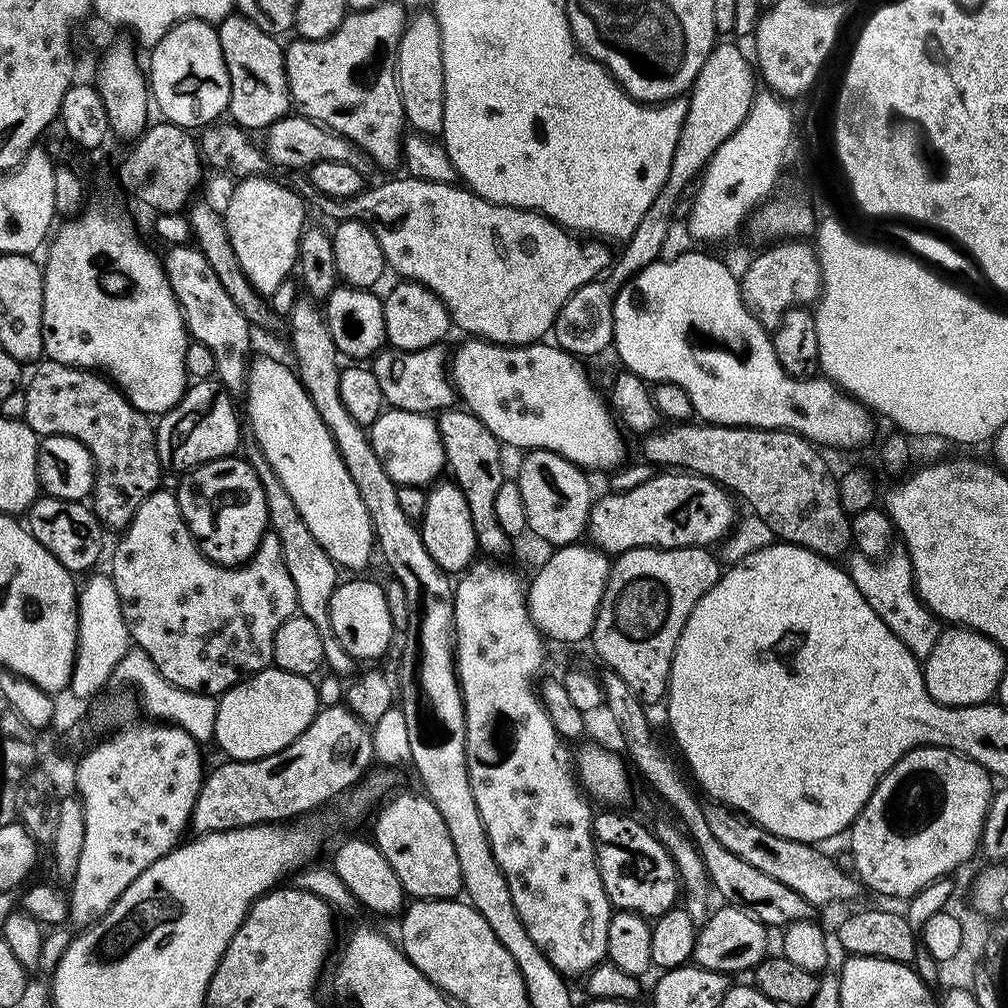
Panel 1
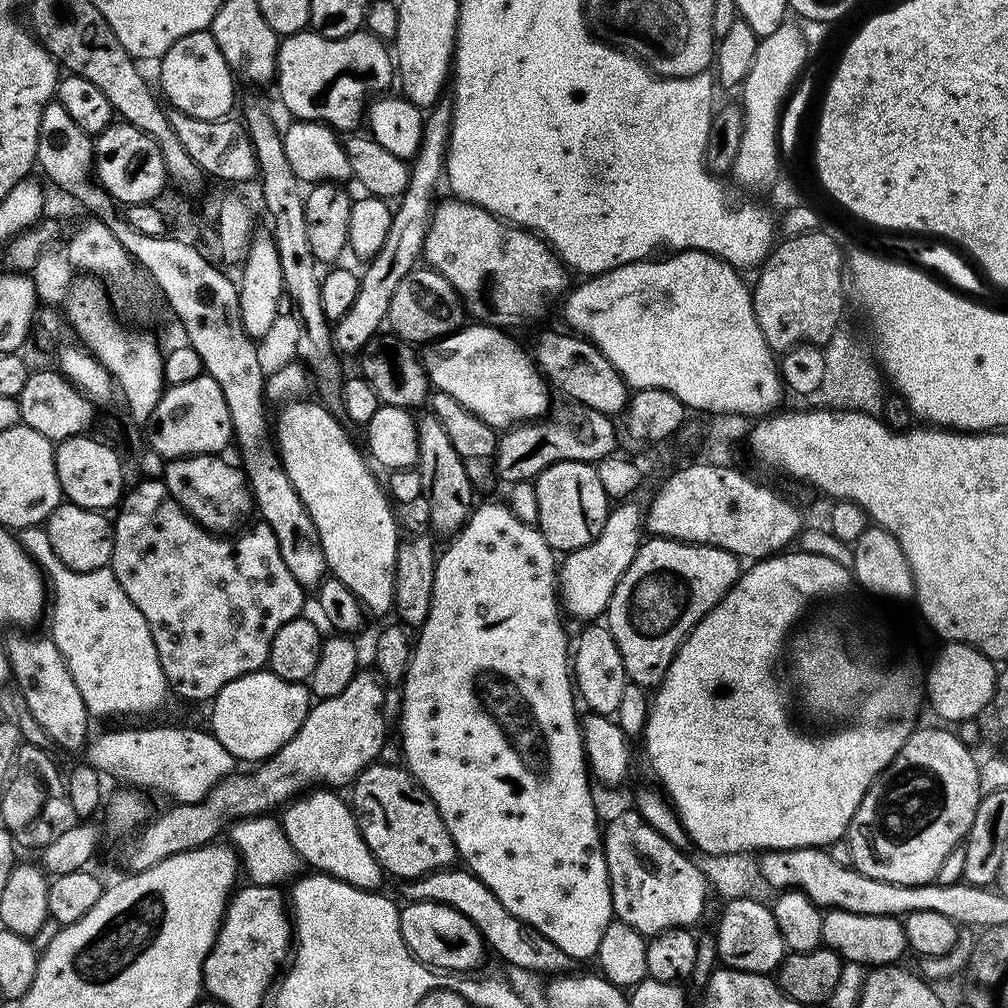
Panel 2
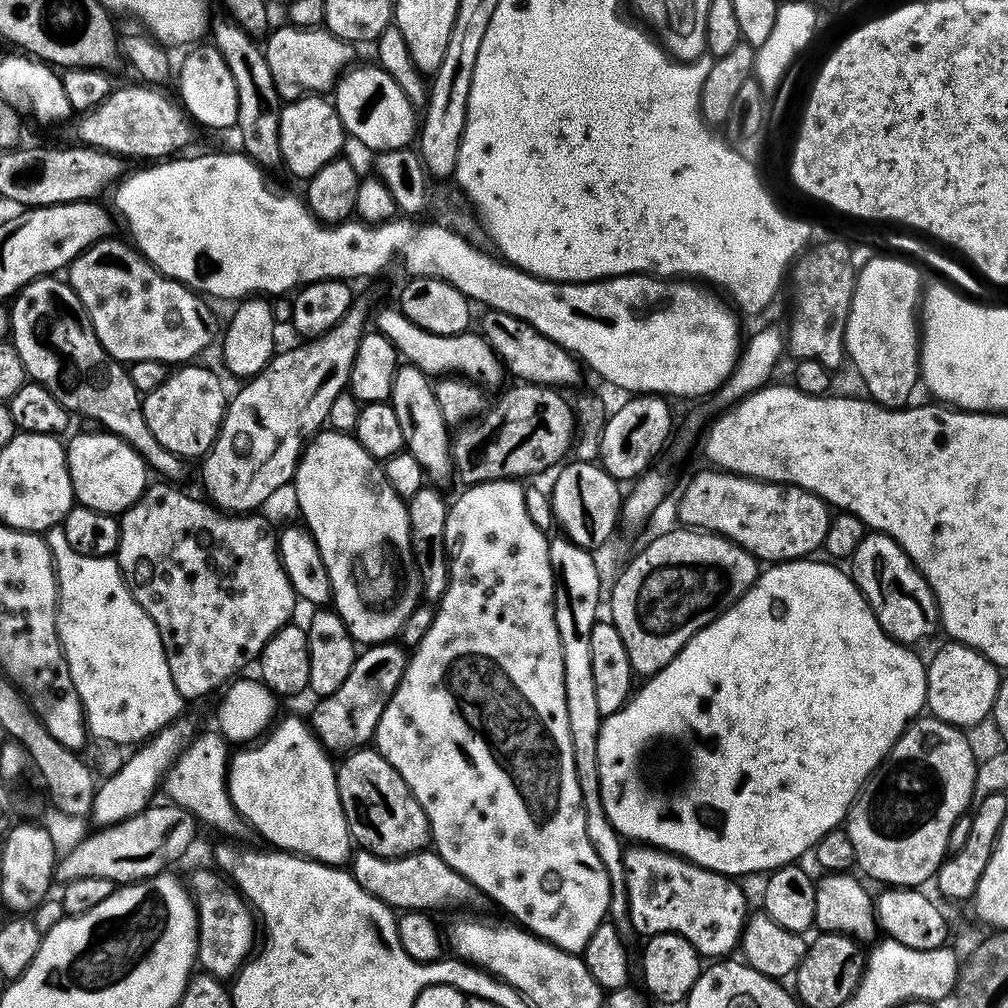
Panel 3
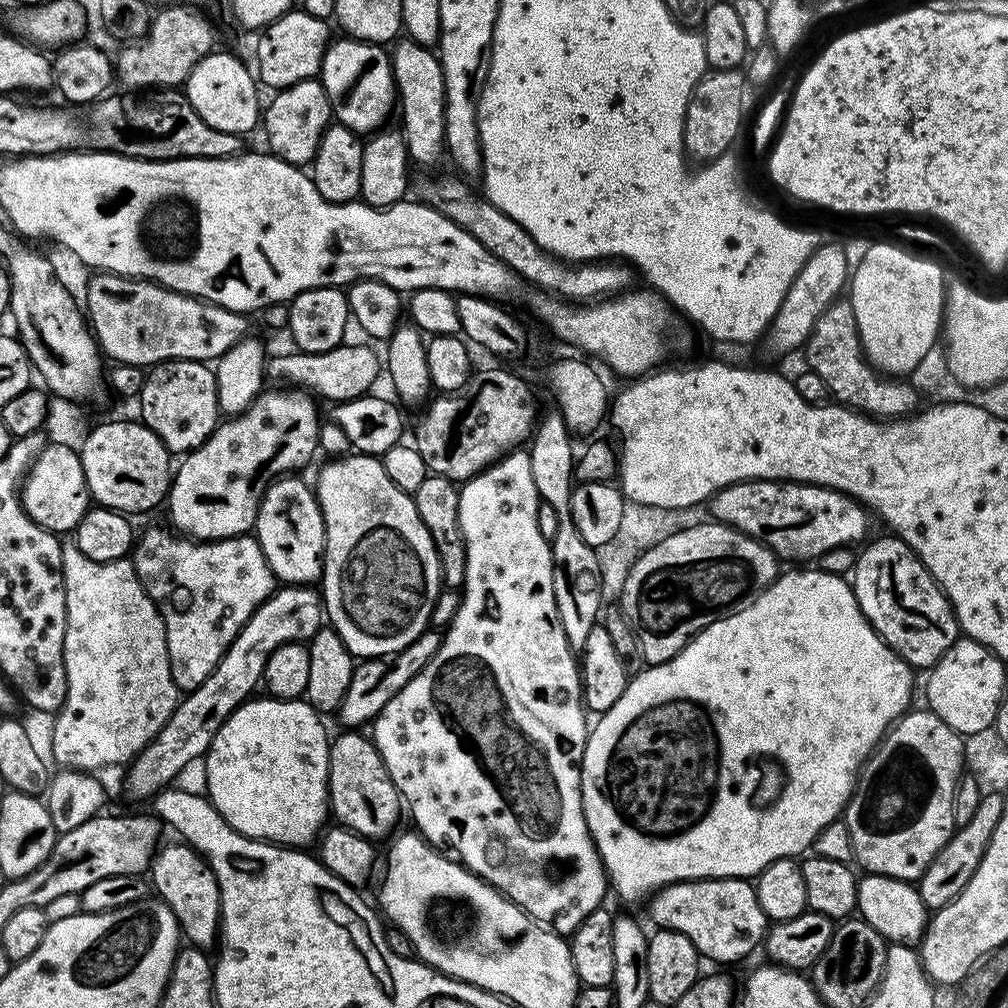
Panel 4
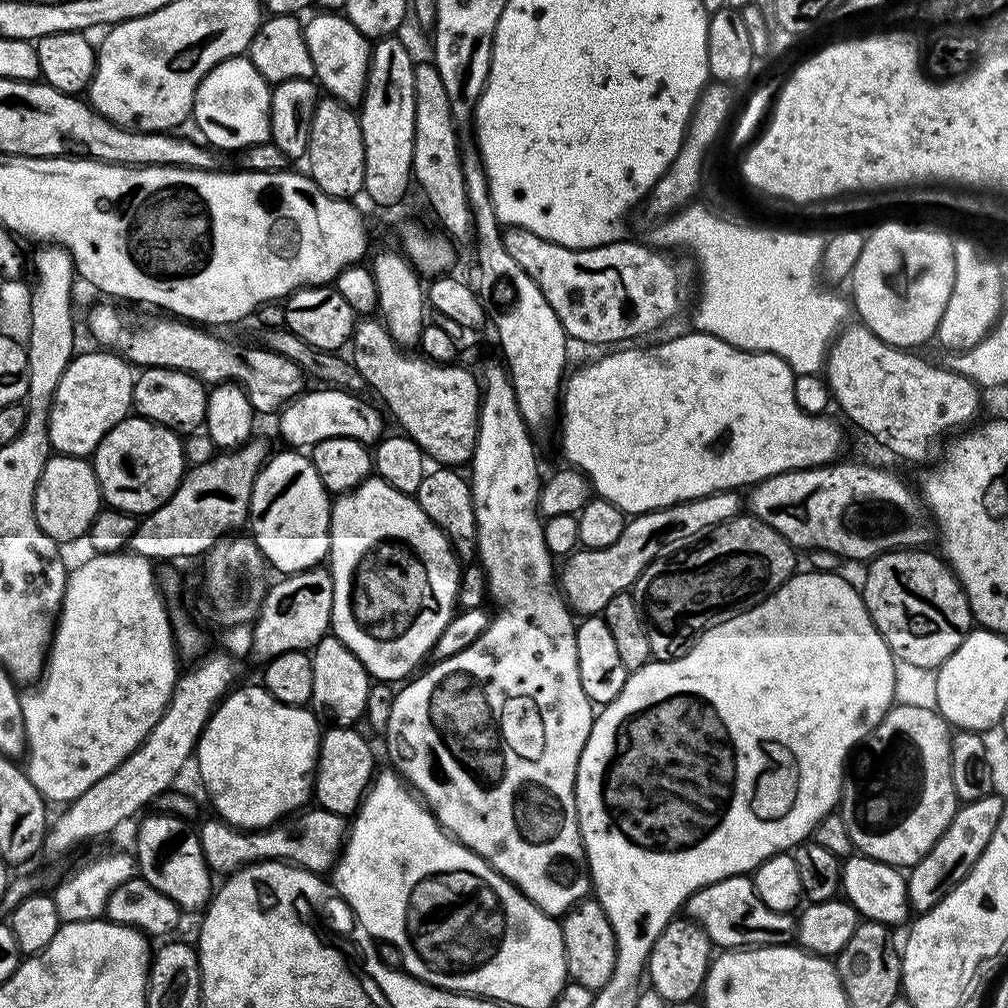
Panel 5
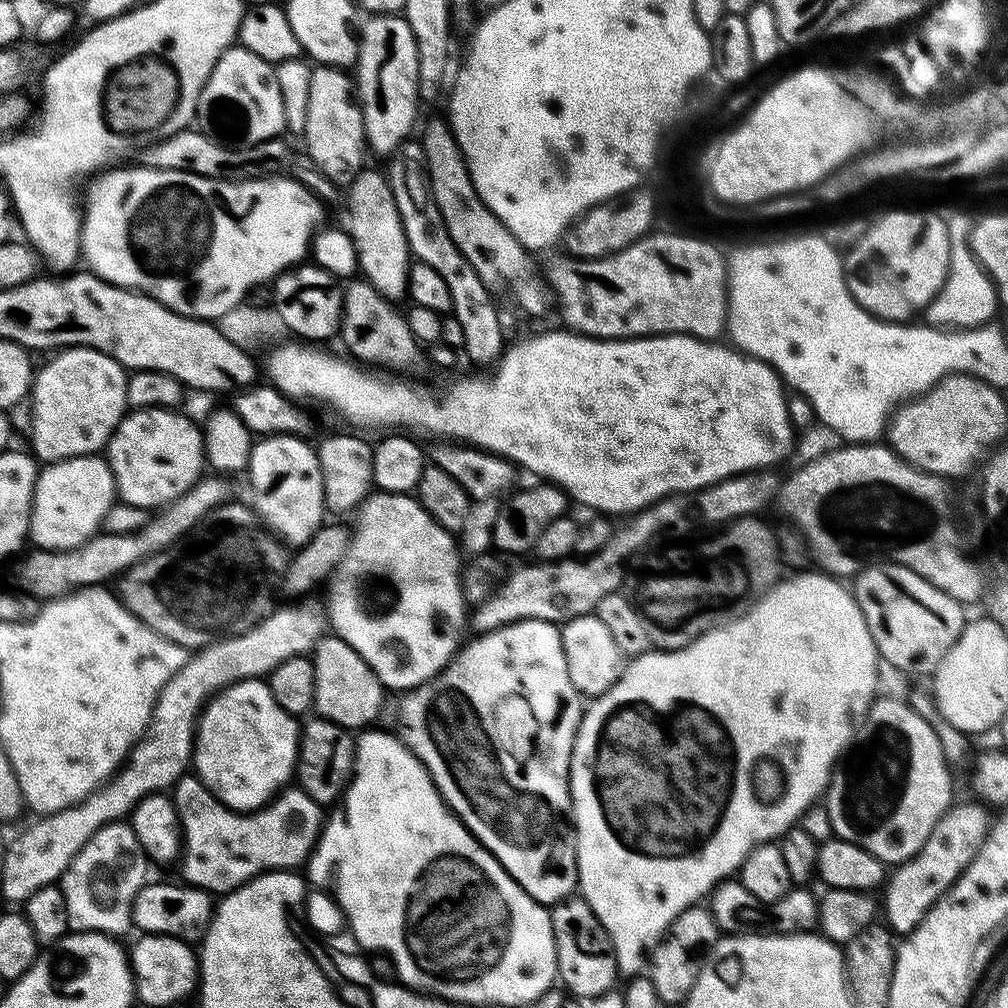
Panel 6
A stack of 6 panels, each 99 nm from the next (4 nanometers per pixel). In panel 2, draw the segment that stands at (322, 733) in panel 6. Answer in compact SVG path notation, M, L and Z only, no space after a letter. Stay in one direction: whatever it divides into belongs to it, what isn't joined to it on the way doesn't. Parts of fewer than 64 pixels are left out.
M384 763L371 764L350 788L350 807L356 815L356 825L381 869L387 875L389 872L397 876L400 882L407 882L453 867L458 860L456 844L428 792L407 768Z

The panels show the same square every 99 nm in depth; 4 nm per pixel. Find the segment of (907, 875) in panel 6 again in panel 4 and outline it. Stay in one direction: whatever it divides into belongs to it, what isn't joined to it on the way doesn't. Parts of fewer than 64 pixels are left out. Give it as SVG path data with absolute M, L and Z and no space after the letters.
M1001 793L981 796L980 805L970 822L953 831L946 846L942 846L942 850L938 850L938 854L932 859L928 869L920 875L918 881L920 897L927 908L930 910L945 908L950 901L962 894L966 882L970 882L970 878L974 878L974 870L978 870L978 866L990 846L990 838L994 838L994 830L998 830L998 822L1002 818L1002 810L1006 806L1004 798Z

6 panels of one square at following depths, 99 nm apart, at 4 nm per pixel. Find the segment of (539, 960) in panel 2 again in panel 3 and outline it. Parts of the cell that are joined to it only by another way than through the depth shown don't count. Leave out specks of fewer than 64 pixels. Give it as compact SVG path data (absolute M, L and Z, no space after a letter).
M363 850L353 851L350 857L352 877L374 898L378 898L393 910L404 912L431 913L431 908L448 908L451 904L485 903L484 893L454 866L450 866L435 850L411 852L405 856L379 856Z

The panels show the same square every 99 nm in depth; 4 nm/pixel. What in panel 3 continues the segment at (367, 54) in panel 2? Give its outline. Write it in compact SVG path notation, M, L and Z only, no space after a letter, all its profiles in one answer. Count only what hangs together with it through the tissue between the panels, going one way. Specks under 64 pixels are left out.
M273 27L267 33L268 41L263 41L262 44L265 60L269 64L270 74L273 75L274 86L281 101L288 102L296 99L299 101L309 94L331 93L342 73L353 63L353 45L347 40L339 40L333 32L323 27L283 27L276 29Z

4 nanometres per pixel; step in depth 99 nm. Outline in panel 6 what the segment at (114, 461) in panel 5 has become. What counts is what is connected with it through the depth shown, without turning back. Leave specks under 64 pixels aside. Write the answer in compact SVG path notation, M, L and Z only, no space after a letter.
M142 408L139 410L132 410L120 421L120 425L116 427L116 432L113 434L111 440L108 441L106 445L106 459L112 471L112 476L116 479L116 490L119 499L123 501L123 503L133 504L145 510L156 510L161 506L171 504L173 500L177 500L177 498L184 495L197 480L201 479L202 471L200 472L200 467L203 469L206 464L204 434L201 425L199 423L195 424L192 420L187 420L187 418L180 413L180 410L173 410L170 408Z

